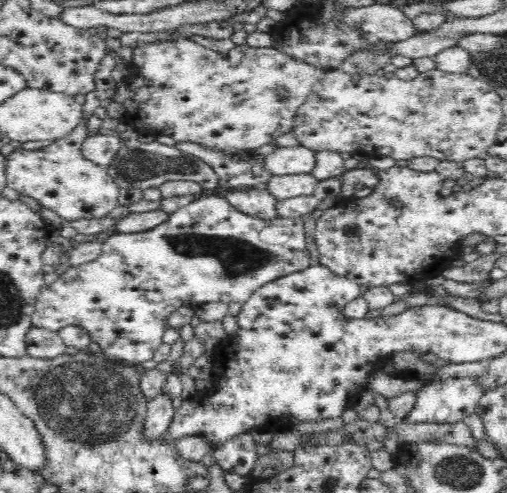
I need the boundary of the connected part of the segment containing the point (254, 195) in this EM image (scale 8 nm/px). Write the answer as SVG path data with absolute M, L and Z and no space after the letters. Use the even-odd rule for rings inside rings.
M256 187L246 190L224 191L224 197L232 206L250 216L261 218L265 221L279 217L277 213L277 200L266 189Z

